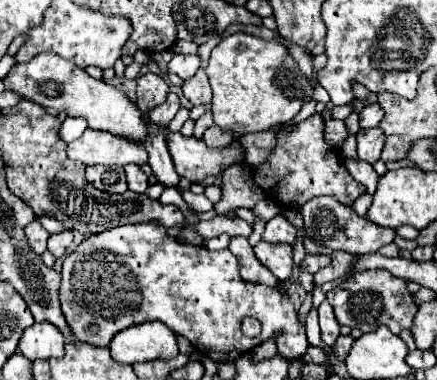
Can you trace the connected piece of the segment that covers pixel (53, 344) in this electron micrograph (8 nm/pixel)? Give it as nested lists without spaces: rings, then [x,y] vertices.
[[[34,324],[32,328],[24,330],[20,338],[18,352],[24,354],[28,360],[50,360],[64,356],[64,342],[66,338],[60,330],[52,324]]]

